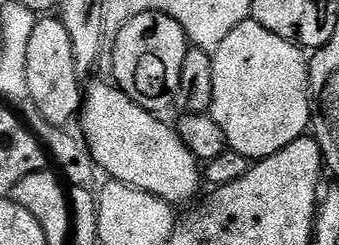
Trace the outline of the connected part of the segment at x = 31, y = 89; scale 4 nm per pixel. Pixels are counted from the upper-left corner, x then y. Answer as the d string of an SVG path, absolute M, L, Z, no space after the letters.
M42 18L37 21L28 43L27 70L29 103L38 108L48 122L69 125L69 120L79 115L84 88L78 85L80 77L72 54L72 38L68 38L68 30L61 19Z

